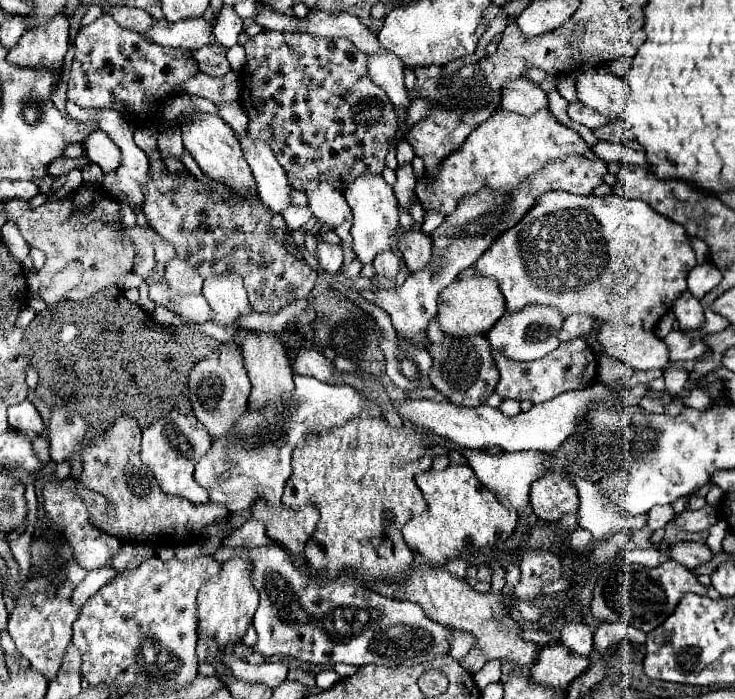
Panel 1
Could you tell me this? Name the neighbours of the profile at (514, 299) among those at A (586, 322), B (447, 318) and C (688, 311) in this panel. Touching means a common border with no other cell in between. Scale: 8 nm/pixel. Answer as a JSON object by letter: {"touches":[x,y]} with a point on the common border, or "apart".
{"A":{"touches":[582,313]},"B":{"touches":[498,287]},"C":{"touches":[677,298]}}

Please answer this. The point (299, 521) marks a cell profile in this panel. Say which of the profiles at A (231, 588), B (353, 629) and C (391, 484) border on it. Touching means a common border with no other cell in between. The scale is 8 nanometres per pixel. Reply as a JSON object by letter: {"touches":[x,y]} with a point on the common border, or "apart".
{"A":"apart","B":{"touches":[278,544]},"C":{"touches":[302,506]}}

